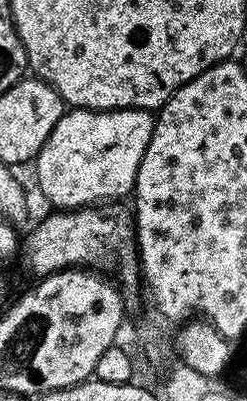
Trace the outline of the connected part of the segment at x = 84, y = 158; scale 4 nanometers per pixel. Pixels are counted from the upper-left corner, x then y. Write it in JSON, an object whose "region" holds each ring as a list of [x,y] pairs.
{"region":[[[77,109],[64,112],[35,156],[33,168],[45,200],[56,210],[111,203],[135,188],[141,155],[149,147],[155,119],[150,109]]]}

